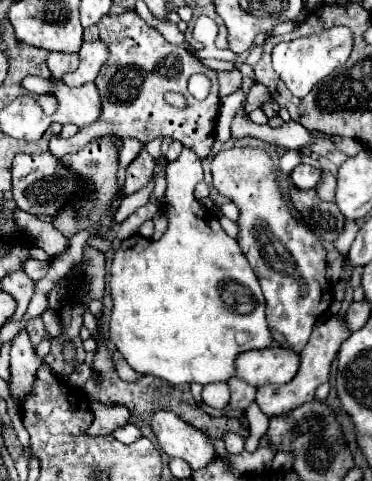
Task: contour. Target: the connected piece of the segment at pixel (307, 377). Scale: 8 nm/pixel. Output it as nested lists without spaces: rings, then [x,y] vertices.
[[[332,315],[328,321],[320,323],[314,327],[312,331],[312,337],[308,341],[308,345],[302,349],[300,357],[300,369],[296,373],[296,377],[286,383],[286,385],[264,385],[258,389],[258,395],[256,395],[256,403],[258,407],[262,409],[262,413],[266,413],[268,417],[274,417],[274,415],[284,415],[296,407],[300,407],[302,403],[308,403],[314,399],[314,391],[328,381],[328,375],[330,375],[330,365],[340,349],[340,345],[352,335],[352,331],[348,329],[348,323],[344,317],[340,315]]]

